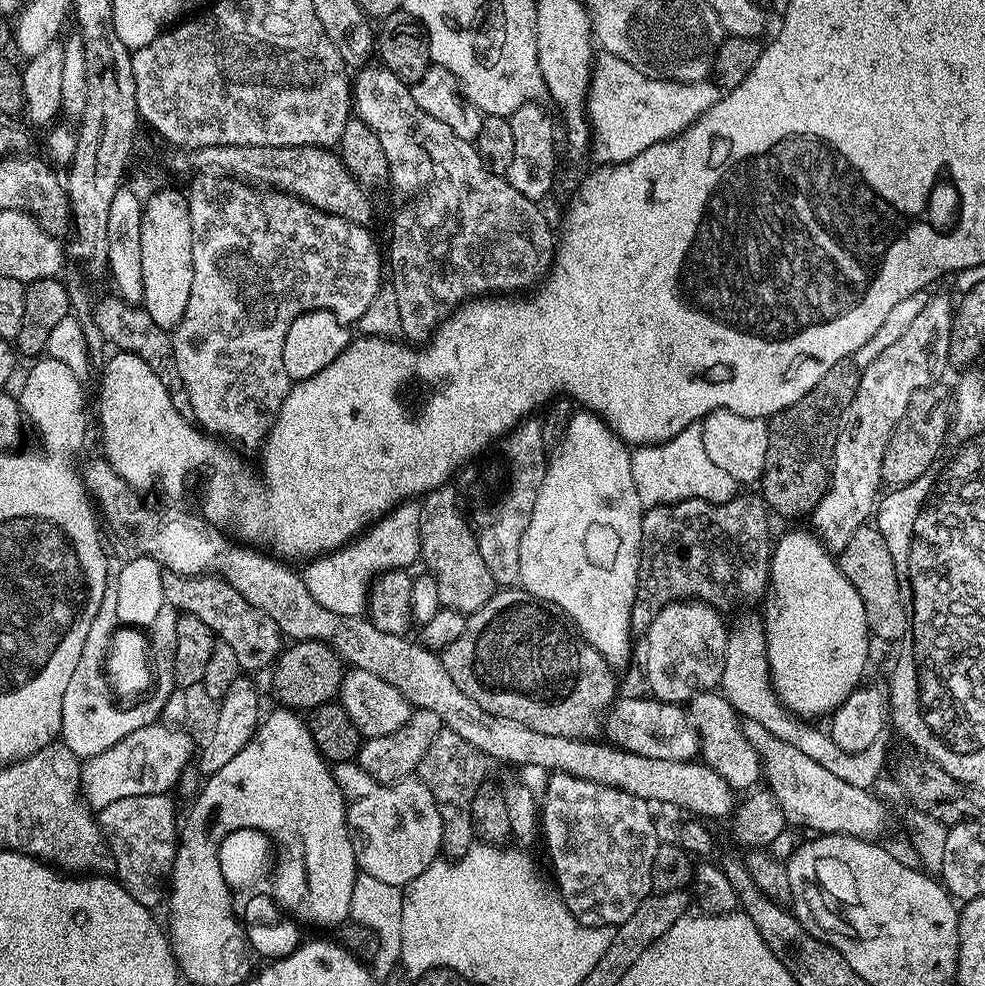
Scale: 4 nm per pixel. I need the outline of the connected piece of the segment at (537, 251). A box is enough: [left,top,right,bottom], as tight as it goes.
[352,66,554,342]

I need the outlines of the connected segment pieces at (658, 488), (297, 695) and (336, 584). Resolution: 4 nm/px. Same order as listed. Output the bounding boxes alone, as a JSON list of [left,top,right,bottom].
[[630,423,737,510],[271,640,345,710],[302,502,422,616]]

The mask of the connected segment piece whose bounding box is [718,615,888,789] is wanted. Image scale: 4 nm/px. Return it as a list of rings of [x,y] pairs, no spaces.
[[[759,615],[744,616],[736,625],[732,624],[729,633],[729,648],[726,650],[726,662],[722,666],[722,678],[718,688],[722,695],[728,699],[730,706],[739,712],[741,717],[758,722],[758,726],[766,726],[774,738],[782,738],[782,742],[790,742],[802,750],[802,754],[818,762],[830,774],[842,778],[850,786],[871,789],[872,783],[884,772],[884,762],[888,758],[887,739],[875,740],[866,750],[851,752],[842,750],[838,742],[827,731],[815,728],[815,723],[802,722],[801,717],[791,713],[776,696],[772,689],[772,671],[768,665],[768,651],[766,650],[766,634],[763,621]]]

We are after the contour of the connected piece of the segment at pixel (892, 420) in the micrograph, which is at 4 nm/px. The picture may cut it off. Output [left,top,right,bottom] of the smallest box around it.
[810,295,954,554]

